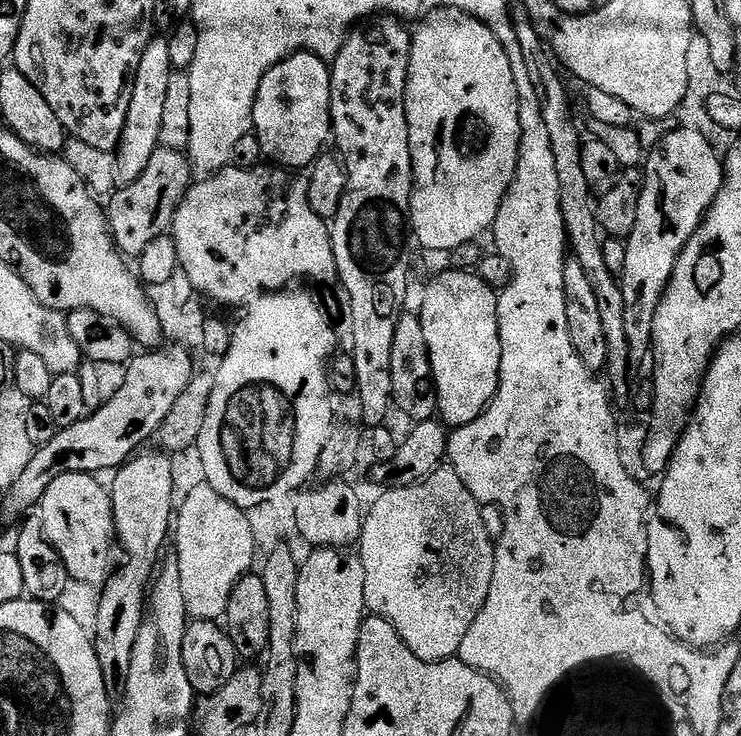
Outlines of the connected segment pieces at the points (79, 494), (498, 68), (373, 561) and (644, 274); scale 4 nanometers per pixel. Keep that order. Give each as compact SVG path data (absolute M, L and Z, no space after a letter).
M61 478L50 482L46 494L42 494L38 505L40 520L38 527L44 531L48 545L62 558L69 577L80 576L85 580L108 578L118 567L118 537L116 523L112 517L112 498L107 487L99 484L96 478Z
M438 8L429 11L419 21L420 29L412 32L412 53L408 67L408 85L404 91L404 109L408 123L410 138L410 154L412 155L412 211L410 213L410 232L424 248L432 252L446 254L463 244L479 241L484 231L491 229L496 223L496 215L502 206L504 196L508 193L512 180L516 177L516 167L520 157L520 119L518 106L520 95L518 86L514 86L514 70L510 70L510 58L506 58L506 50L502 50L502 42L494 38L494 34L482 22L457 8Z
M450 466L435 468L429 476L425 476L417 484L411 484L405 488L390 488L381 491L381 493L381 496L373 502L372 509L367 509L364 517L364 528L360 531L358 541L358 555L364 567L364 577L366 578L364 602L367 611L371 615L381 616L386 622L390 622L402 638L402 642L406 642L406 646L411 652L418 658L422 658L427 664L433 664L435 660L453 659L459 653L462 638L466 638L466 630L470 630L470 626L474 626L474 618L478 618L478 614L490 594L490 586L494 578L496 546L494 536L488 533L488 528L484 525L484 516L480 513L482 505L480 501L474 499L470 490L466 490L462 478L458 478L458 474Z
M676 128L673 132L668 132L656 144L656 149L647 153L643 161L642 171L644 173L644 185L642 186L642 202L638 202L638 222L634 222L634 230L628 235L625 243L625 268L623 275L619 277L622 298L624 299L626 342L628 343L628 371L633 377L647 381L654 371L654 357L652 355L652 335L654 334L654 314L658 314L658 302L662 300L662 294L674 274L674 266L690 238L698 230L698 226L704 221L704 215L710 210L710 206L718 198L718 194L724 185L724 162L721 153L716 153L716 148L699 132L696 128Z

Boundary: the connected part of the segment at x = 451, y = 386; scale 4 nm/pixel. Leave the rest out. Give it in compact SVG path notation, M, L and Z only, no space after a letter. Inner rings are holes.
M444 270L424 292L418 315L430 354L438 416L455 430L474 422L487 409L500 385L498 292L472 270Z

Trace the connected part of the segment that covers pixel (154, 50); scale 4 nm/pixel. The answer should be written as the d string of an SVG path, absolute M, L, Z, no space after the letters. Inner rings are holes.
M162 36L153 37L138 64L134 93L131 95L130 108L126 116L126 126L123 127L122 138L114 153L117 187L121 188L136 182L160 146L163 109L166 107L166 93L173 71L167 39Z

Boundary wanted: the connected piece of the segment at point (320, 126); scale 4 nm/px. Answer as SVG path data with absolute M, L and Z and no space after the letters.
M295 52L278 62L258 86L252 127L261 153L267 159L269 156L273 165L304 170L315 164L325 151L324 143L329 143L332 136L331 67L312 52Z

